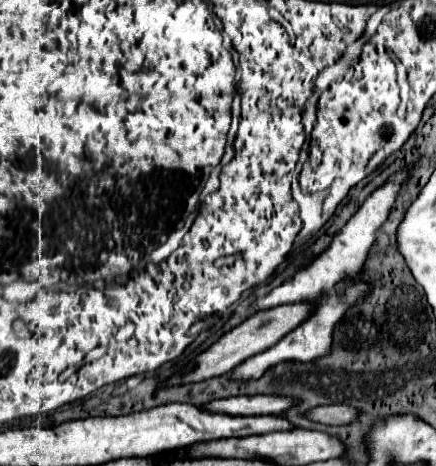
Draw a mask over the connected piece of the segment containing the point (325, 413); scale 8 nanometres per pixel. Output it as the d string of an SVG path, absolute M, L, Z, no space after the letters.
M337 404L337 406L319 406L319 408L311 410L307 414L307 418L313 422L321 422L321 424L341 426L341 424L351 424L357 418L357 414L359 414L357 408Z

